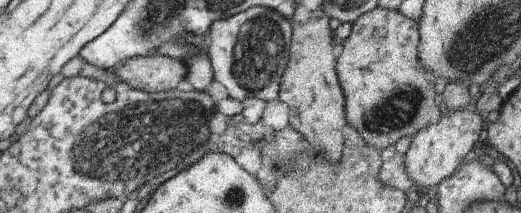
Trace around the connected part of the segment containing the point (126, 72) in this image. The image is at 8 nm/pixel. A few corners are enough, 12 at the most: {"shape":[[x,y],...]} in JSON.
{"shape":[[138,56],[109,71],[146,92],[178,88],[183,59]]}

